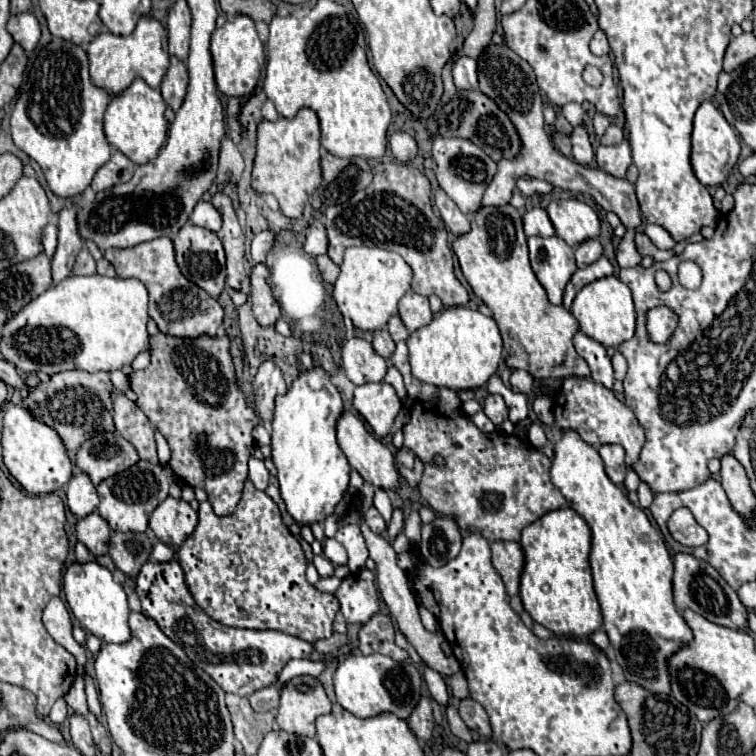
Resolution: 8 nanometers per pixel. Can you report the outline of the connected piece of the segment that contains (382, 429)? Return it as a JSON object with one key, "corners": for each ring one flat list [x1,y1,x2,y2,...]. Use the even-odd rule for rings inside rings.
{"corners":[[366,383,354,389,354,409,378,437,386,437,400,411,400,399,388,383]]}

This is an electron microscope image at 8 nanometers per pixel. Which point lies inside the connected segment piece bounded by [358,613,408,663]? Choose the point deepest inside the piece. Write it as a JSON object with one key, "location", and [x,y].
{"location":[377,636]}

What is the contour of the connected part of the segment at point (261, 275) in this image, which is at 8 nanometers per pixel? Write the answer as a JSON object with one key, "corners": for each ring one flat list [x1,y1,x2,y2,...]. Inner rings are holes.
{"corners":[[254,265,250,273,250,299,254,317,262,327,270,327,280,319,280,307,272,297,272,289,268,285,270,271,266,265]]}

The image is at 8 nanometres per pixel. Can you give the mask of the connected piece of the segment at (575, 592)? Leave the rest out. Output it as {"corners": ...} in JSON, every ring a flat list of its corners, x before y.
{"corners":[[556,509,534,521,522,531,522,547,526,555,520,579,520,597,530,617,550,629,558,637,586,639,602,627,602,611,592,587,590,573,590,541,588,523,574,509]]}

